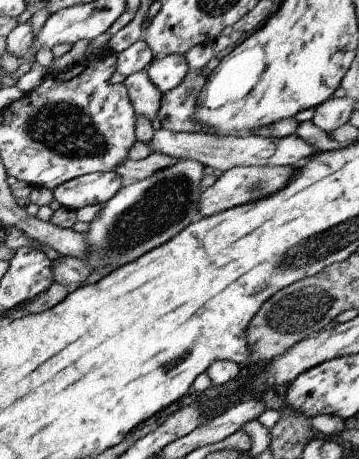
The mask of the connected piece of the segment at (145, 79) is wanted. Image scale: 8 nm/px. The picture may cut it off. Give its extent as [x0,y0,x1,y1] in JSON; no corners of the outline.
[124,69,161,123]

